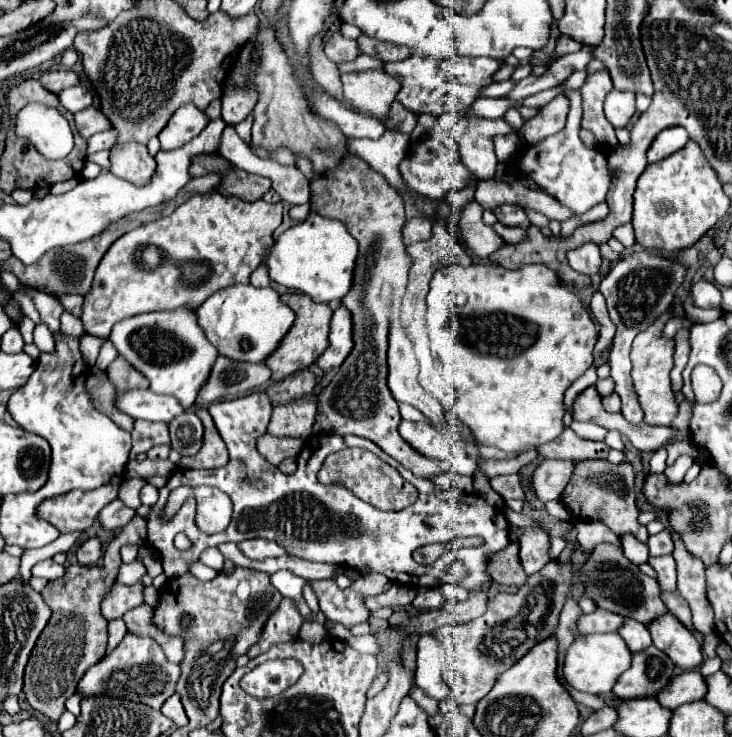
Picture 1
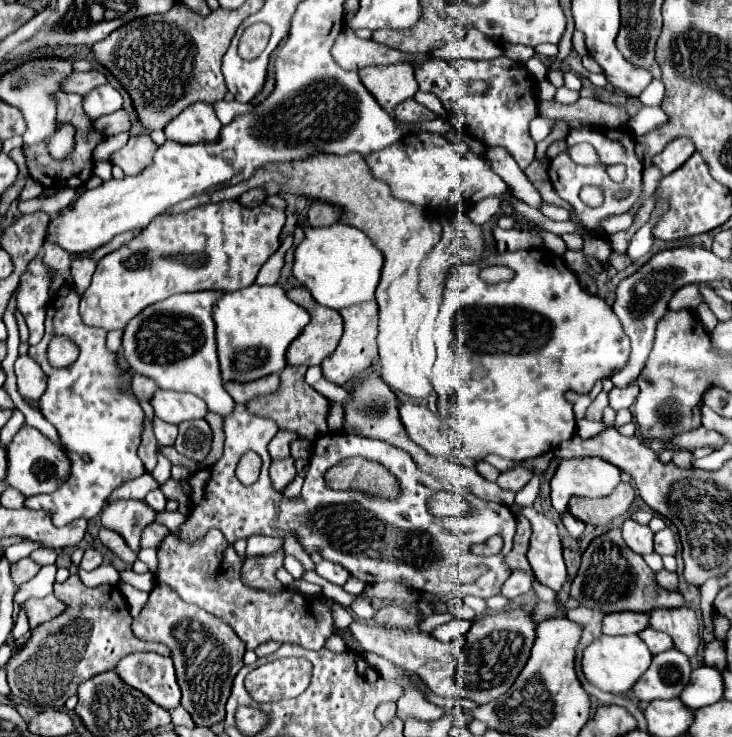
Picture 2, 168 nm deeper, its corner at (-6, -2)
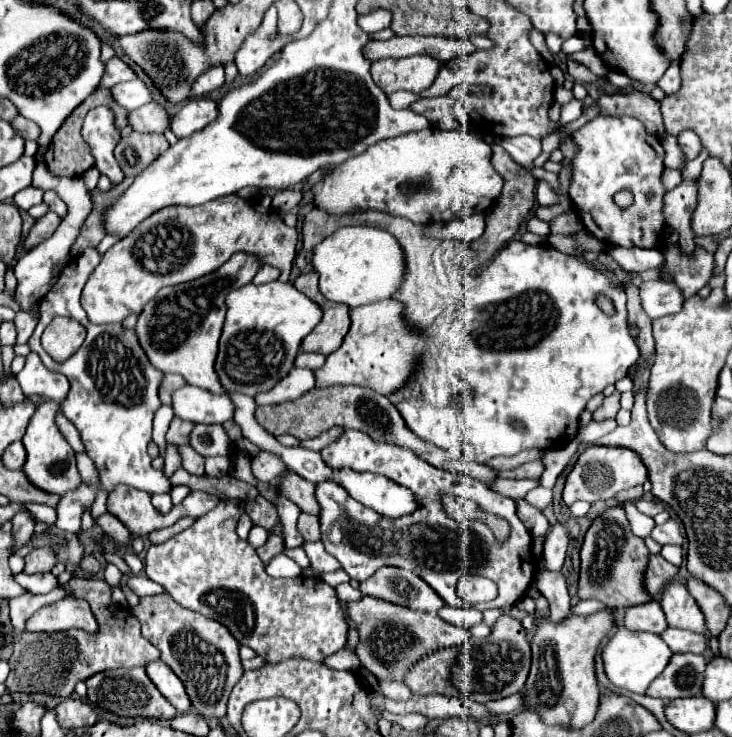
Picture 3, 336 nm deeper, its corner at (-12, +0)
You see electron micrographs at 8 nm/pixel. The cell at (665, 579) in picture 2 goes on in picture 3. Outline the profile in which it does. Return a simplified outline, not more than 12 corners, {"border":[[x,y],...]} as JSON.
{"border":[[652,554],[644,586],[656,596],[678,572],[660,554]]}

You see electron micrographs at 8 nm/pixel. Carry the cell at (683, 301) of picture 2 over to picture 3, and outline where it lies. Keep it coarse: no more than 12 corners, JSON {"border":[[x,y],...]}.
{"border":[[648,280],[640,286],[650,320],[676,314],[684,298],[676,284]]}

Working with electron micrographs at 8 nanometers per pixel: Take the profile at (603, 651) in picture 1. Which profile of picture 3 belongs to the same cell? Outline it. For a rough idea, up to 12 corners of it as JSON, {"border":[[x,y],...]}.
{"border":[[620,628],[602,650],[614,686],[644,694],[674,652]]}

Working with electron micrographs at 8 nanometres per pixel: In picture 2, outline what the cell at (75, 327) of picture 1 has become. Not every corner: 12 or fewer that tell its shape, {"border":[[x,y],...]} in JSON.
{"border":[[84,258],[72,262],[78,296],[90,286],[96,262]]}

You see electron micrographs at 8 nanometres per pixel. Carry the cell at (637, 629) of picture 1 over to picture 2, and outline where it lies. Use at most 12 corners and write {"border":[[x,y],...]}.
{"border":[[644,628],[638,636],[652,654],[672,648],[672,638],[664,632]]}

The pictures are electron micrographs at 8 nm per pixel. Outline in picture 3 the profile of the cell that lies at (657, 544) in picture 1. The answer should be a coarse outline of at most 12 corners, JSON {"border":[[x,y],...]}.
{"border":[[674,520],[656,526],[650,534],[658,544],[682,544]]}

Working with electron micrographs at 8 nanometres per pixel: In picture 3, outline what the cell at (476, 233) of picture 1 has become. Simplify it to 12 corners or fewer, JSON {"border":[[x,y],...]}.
{"border":[[574,212],[550,222],[554,234],[576,234],[584,230]]}

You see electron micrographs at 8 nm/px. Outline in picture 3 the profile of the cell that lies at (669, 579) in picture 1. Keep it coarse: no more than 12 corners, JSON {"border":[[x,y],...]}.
{"border":[[664,546],[660,552],[668,562],[680,566],[682,548]]}

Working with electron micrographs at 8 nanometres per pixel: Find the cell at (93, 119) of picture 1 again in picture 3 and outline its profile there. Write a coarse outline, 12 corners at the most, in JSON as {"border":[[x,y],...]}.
{"border":[[150,102],[130,112],[136,132],[164,134],[170,128],[168,110]]}

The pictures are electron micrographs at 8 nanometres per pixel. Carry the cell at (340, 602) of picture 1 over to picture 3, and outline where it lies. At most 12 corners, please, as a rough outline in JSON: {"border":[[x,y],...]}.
{"border":[[502,616],[406,674],[412,694],[488,702],[524,688],[530,644]]}

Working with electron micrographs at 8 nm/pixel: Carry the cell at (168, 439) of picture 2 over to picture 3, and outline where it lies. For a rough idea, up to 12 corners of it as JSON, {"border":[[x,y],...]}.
{"border":[[174,416],[166,434],[168,442],[178,446],[190,444],[196,424]]}

